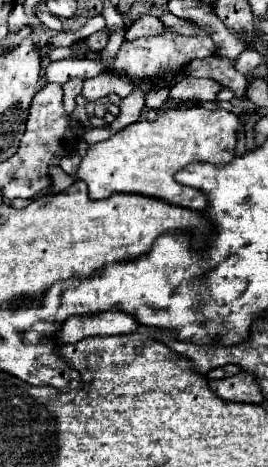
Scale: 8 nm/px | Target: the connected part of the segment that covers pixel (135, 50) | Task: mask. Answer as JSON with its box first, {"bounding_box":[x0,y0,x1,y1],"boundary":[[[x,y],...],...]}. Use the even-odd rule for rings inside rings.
{"bounding_box":[114,28,214,80],"boundary":[[[166,28],[166,32],[160,36],[136,38],[132,42],[124,40],[122,48],[116,54],[114,70],[116,70],[116,74],[128,74],[128,76],[154,80],[154,76],[160,72],[182,72],[190,60],[206,58],[210,54],[214,54],[214,42],[204,28],[198,28],[198,34],[190,36],[190,38],[180,36],[174,28]]]}

